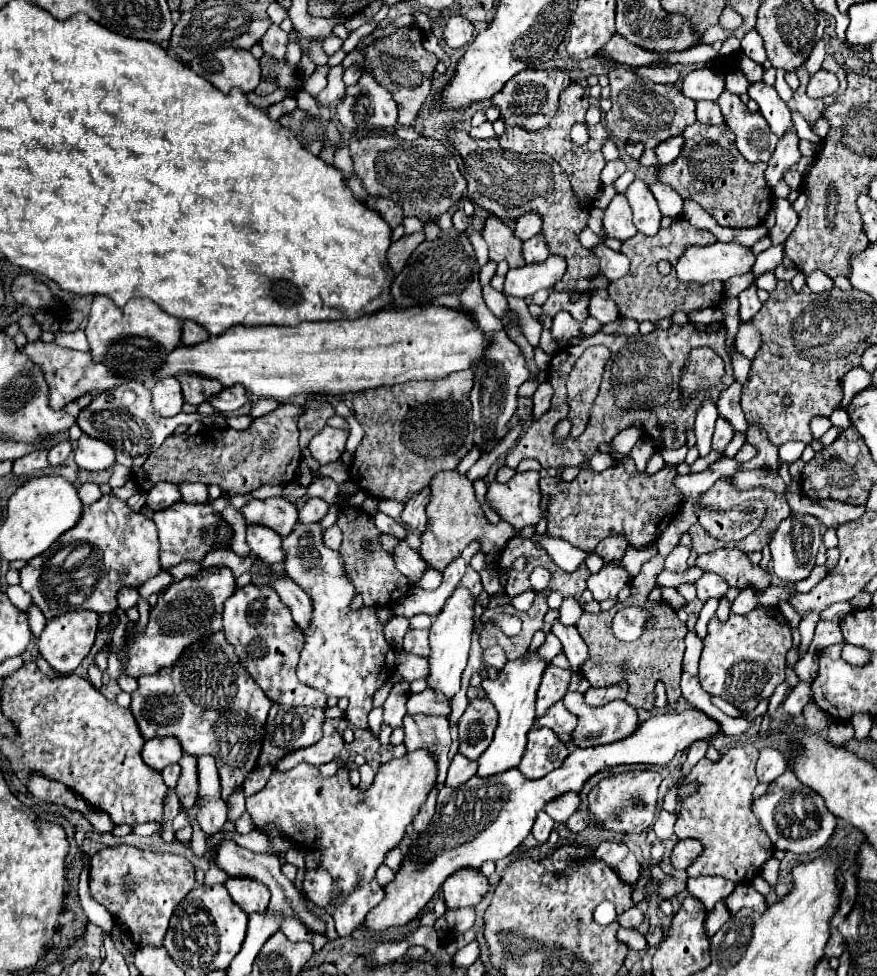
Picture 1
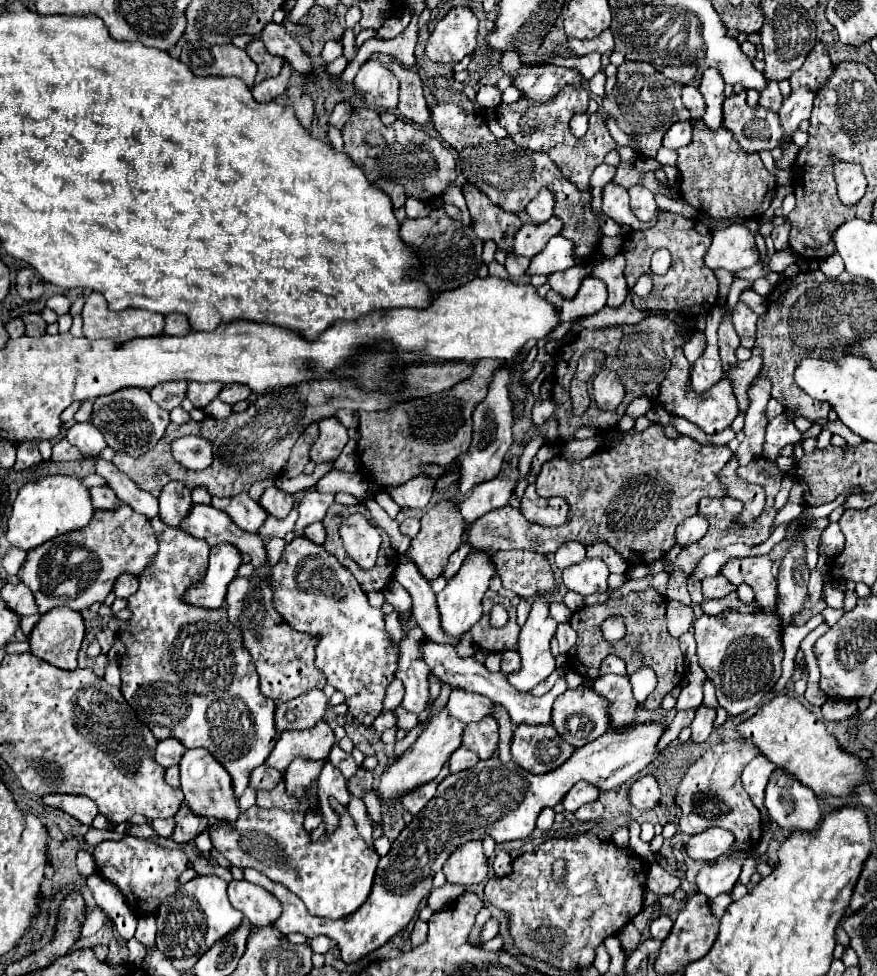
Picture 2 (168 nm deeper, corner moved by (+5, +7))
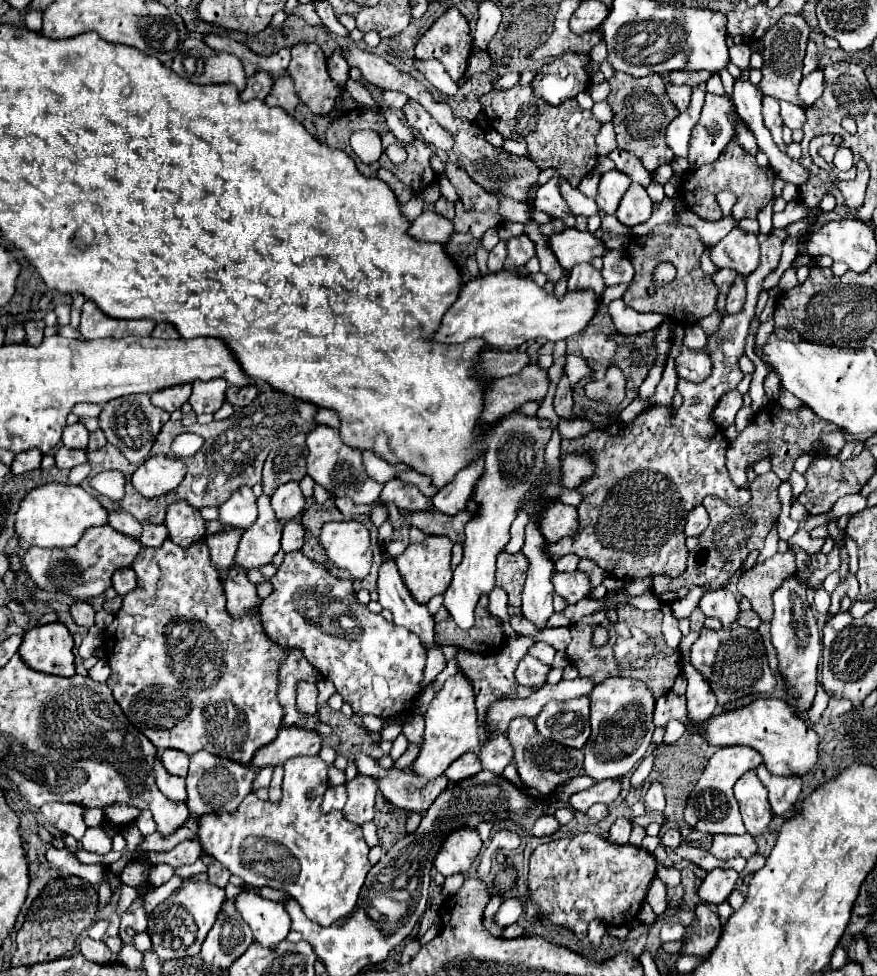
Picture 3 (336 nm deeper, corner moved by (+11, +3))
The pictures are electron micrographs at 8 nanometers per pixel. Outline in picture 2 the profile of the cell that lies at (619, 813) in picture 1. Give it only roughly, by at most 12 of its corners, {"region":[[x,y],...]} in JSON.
{"region":[[651,774],[635,780],[627,790],[639,810],[659,804],[659,784]]}

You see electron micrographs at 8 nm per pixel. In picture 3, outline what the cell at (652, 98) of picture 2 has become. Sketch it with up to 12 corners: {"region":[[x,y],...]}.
{"region":[[615,72],[607,98],[619,148],[647,172],[675,154],[665,130],[679,110],[659,74]]}

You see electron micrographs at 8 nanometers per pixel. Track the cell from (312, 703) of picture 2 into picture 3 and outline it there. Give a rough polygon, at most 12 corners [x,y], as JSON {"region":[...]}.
{"region":[[297,684],[297,708],[303,714],[317,712],[317,686]]}

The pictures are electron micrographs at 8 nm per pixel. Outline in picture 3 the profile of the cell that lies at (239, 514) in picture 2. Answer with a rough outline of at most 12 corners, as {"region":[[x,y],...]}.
{"region":[[237,488],[219,506],[221,522],[247,530],[257,520],[255,494]]}

